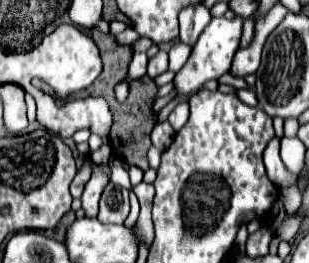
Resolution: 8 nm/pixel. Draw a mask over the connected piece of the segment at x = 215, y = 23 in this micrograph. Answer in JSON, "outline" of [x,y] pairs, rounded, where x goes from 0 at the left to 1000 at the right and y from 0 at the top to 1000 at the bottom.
{"outline":[[[757,61],[751,76],[725,76],[725,68],[693,68],[660,122],[647,129],[641,160],[621,183],[621,205],[608,221],[608,236],[595,243],[595,259],[570,281],[563,319],[576,357],[615,357],[654,335],[654,319],[667,304],[699,304],[718,281],[731,281],[744,266],[751,221],[764,205],[764,190],[777,183],[777,144],[783,144],[783,99],[790,99],[790,68]]]}

